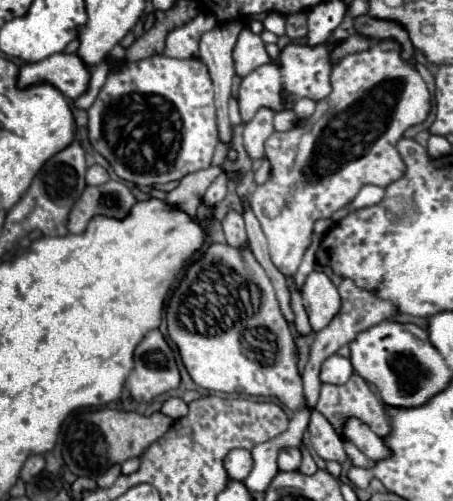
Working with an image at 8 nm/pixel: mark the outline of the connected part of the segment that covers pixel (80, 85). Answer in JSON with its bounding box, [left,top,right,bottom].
[16,54,90,98]

